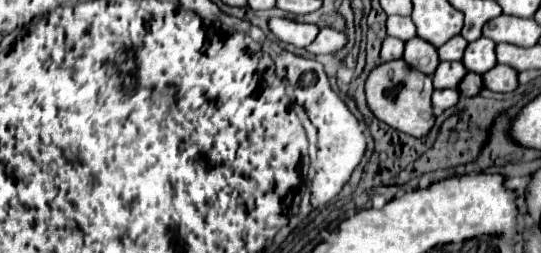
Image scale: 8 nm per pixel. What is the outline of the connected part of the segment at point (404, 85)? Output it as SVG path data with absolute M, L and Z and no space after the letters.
M404 59L378 65L366 79L366 99L374 115L386 125L412 137L424 137L434 127L436 117L432 111L432 93L432 77L416 71Z

